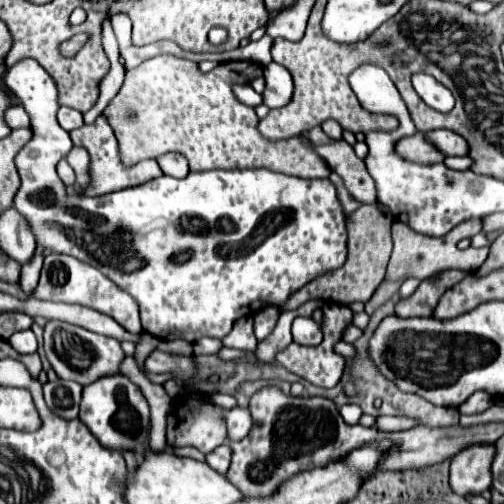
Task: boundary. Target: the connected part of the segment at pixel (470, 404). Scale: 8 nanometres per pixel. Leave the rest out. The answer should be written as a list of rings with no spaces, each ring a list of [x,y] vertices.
[[[477,391],[471,395],[460,407],[460,415],[474,415],[486,411],[494,403],[492,397],[485,391]]]

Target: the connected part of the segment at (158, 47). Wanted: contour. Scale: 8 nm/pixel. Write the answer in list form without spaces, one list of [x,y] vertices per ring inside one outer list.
[[[124,25],[122,29],[114,31],[116,37],[118,37],[118,43],[120,43],[120,55],[122,59],[126,61],[124,67],[126,69],[132,69],[132,67],[138,67],[142,61],[146,59],[152,59],[156,55],[162,55],[162,53],[170,53],[170,55],[176,55],[176,57],[186,57],[186,59],[194,59],[194,61],[202,61],[204,55],[198,55],[198,53],[188,53],[184,49],[180,49],[174,41],[162,41],[162,43],[154,43],[154,45],[148,45],[148,47],[134,47],[130,43],[130,33],[128,33],[128,27]]]

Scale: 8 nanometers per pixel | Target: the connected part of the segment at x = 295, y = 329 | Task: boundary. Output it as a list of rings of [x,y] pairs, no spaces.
[[[296,317],[292,323],[292,337],[300,345],[320,345],[322,329],[310,317]]]

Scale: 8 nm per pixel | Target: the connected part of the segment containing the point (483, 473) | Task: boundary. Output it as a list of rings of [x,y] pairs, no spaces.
[[[474,445],[462,449],[452,457],[450,485],[458,495],[482,493],[492,485],[492,457],[496,457],[494,445]]]

